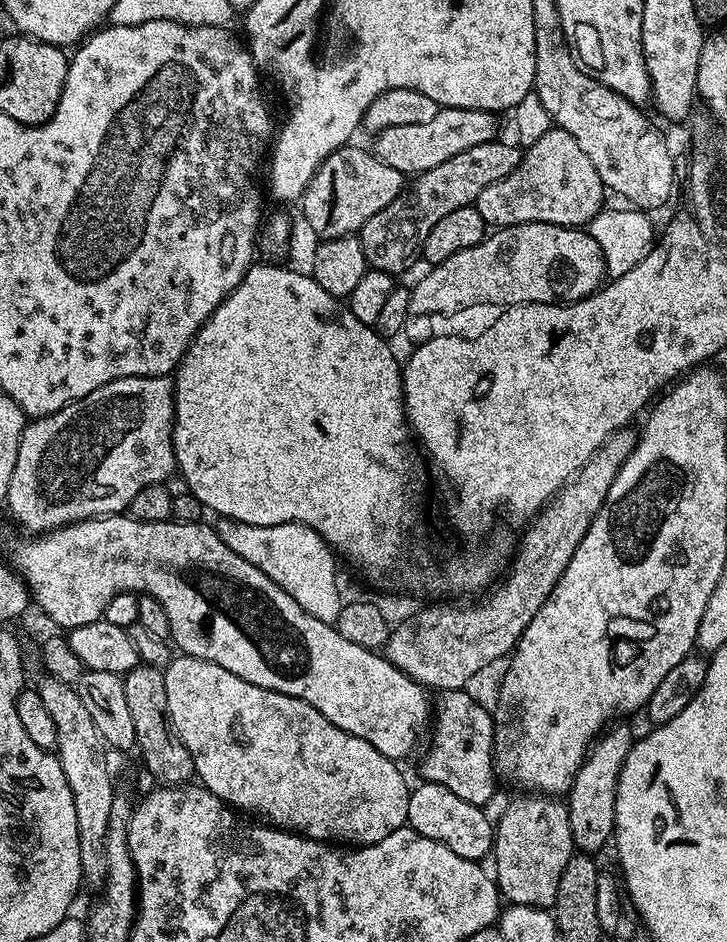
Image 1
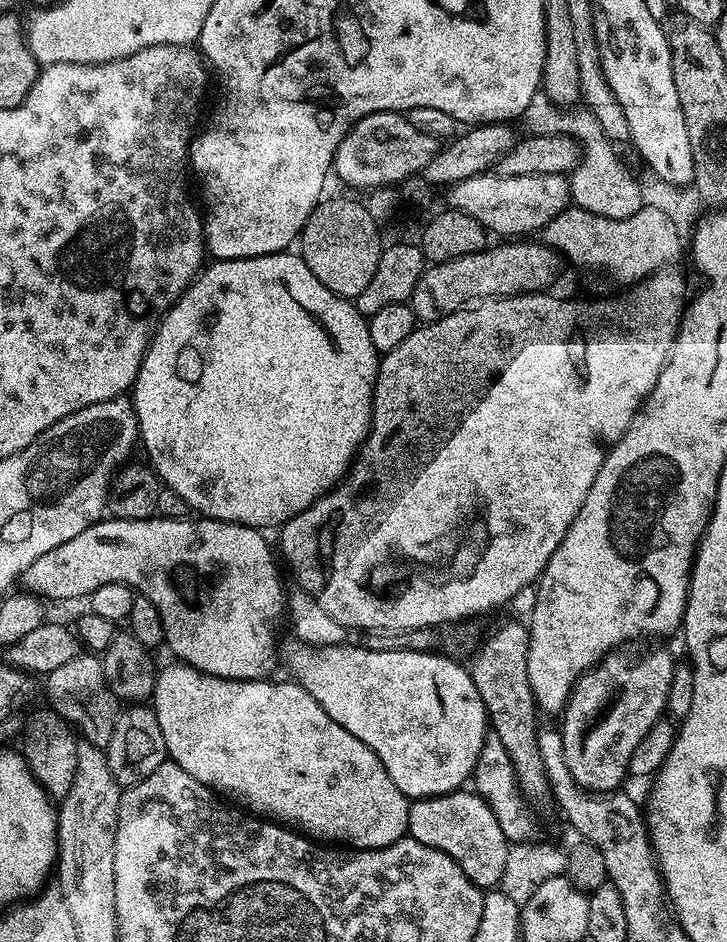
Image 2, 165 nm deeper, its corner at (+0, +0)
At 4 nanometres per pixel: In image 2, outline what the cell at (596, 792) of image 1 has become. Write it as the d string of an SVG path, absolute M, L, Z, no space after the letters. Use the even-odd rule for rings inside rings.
M648 648L645 652L613 650L595 664L589 672L583 672L572 688L572 696L565 706L562 719L566 764L574 780L588 791L615 792L628 776L630 758L638 750L638 742L646 738L648 731L665 715L668 707L670 684L674 678L676 660L664 648Z

